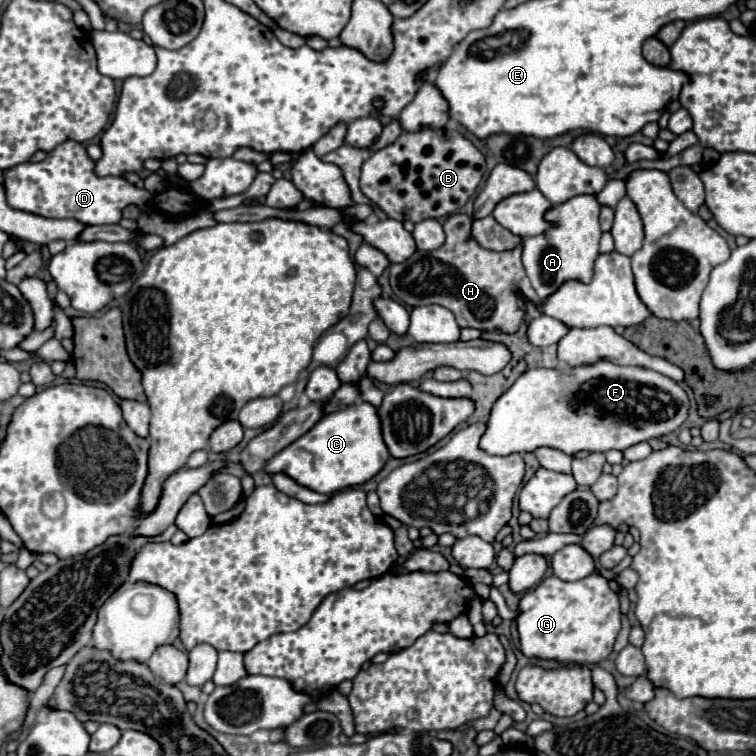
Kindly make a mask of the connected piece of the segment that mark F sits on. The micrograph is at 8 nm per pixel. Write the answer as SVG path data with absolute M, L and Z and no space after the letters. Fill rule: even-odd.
M598 361L584 367L566 369L530 369L492 405L480 449L490 455L508 457L512 453L534 453L538 447L560 449L566 455L580 451L624 451L636 443L676 431L688 417L688 397L682 387L666 375L646 367L622 367L610 361Z

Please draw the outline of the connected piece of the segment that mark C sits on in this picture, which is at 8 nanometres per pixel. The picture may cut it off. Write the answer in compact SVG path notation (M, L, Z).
M362 401L324 415L308 433L266 461L264 473L284 473L312 491L332 495L340 489L372 479L388 459L390 453L382 441L376 407Z

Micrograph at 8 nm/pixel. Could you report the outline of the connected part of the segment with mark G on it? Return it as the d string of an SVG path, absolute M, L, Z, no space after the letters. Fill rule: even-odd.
M600 573L568 583L554 575L544 577L538 587L520 599L522 615L518 621L520 645L526 657L556 659L560 663L600 663L614 647L620 633L618 595L608 587Z

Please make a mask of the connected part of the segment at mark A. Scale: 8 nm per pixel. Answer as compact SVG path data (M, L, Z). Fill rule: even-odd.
M578 195L548 211L546 219L552 221L556 227L548 229L538 237L524 239L522 263L540 301L546 301L546 297L556 293L558 285L566 281L582 281L582 283L592 281L594 261L598 257L598 243L602 235L598 215L600 215L600 203L596 201L596 197Z

